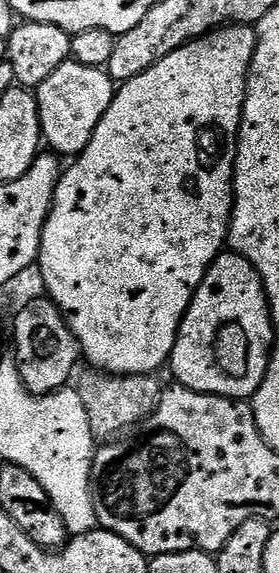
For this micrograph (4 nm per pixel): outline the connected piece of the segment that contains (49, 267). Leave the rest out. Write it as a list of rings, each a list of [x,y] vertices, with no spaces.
[[[225,24],[221,28],[215,29],[213,32],[206,32],[204,36],[197,40],[191,40],[184,48],[173,50],[173,54],[169,54],[165,58],[161,58],[161,62],[157,62],[157,66],[149,66],[149,70],[145,70],[145,74],[137,74],[137,78],[122,81],[118,85],[113,102],[109,106],[109,110],[105,114],[105,118],[101,118],[101,122],[97,126],[97,130],[93,130],[93,138],[89,142],[89,146],[85,146],[85,150],[80,152],[78,156],[70,161],[71,164],[62,169],[59,181],[57,182],[57,190],[53,198],[53,206],[51,213],[47,215],[45,222],[45,230],[41,234],[41,250],[37,261],[37,272],[43,275],[43,284],[46,295],[55,303],[63,315],[67,317],[67,325],[73,330],[73,334],[77,338],[81,349],[81,356],[84,361],[87,360],[92,369],[102,370],[113,376],[150,376],[158,373],[158,368],[168,363],[171,358],[171,351],[175,345],[175,339],[179,333],[179,327],[183,321],[183,316],[187,312],[188,306],[191,305],[193,294],[197,290],[199,283],[205,278],[205,274],[209,270],[209,266],[219,257],[220,252],[224,251],[225,245],[229,240],[231,231],[231,211],[235,205],[235,151],[239,145],[239,127],[243,121],[243,107],[245,106],[245,98],[247,97],[247,75],[251,69],[251,59],[255,53],[255,38],[257,32],[250,24]]]

